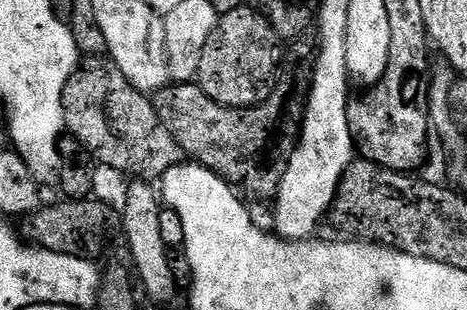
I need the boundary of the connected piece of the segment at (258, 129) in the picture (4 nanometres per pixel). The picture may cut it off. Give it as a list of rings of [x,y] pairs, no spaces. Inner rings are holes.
[[[294,64],[279,75],[274,92],[263,104],[254,108],[229,108],[218,104],[196,82],[171,82],[161,88],[153,97],[154,108],[162,120],[162,125],[174,136],[178,147],[191,161],[197,162],[209,172],[216,173],[221,180],[235,189],[247,192],[258,200],[277,197],[278,187],[284,178],[284,170],[288,166],[290,156],[300,139],[302,122],[306,115],[306,102],[310,91],[308,68],[302,64]]]

